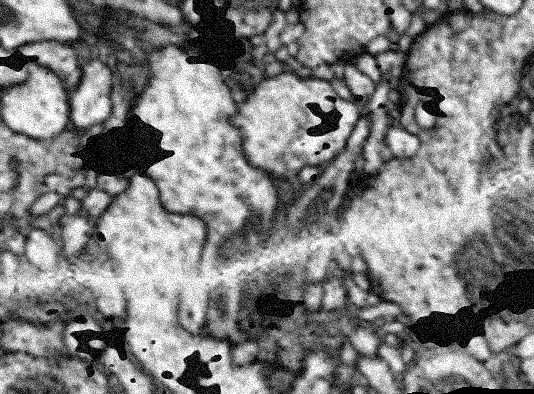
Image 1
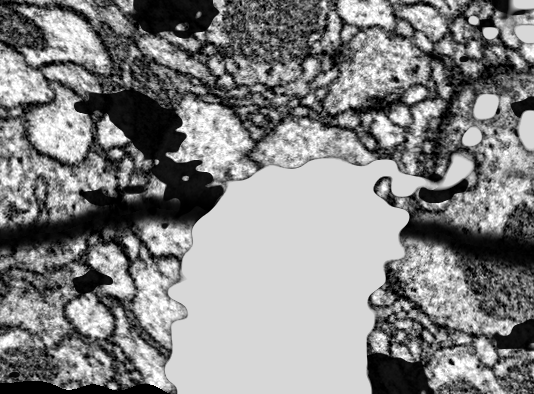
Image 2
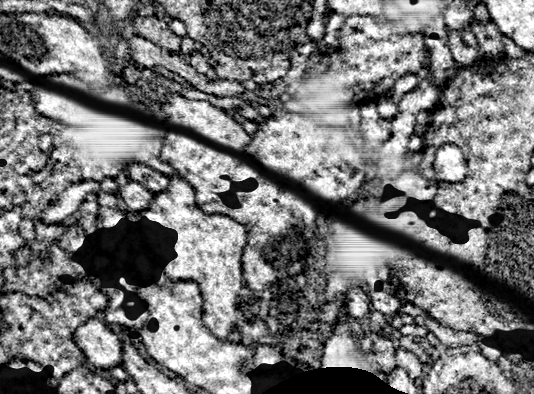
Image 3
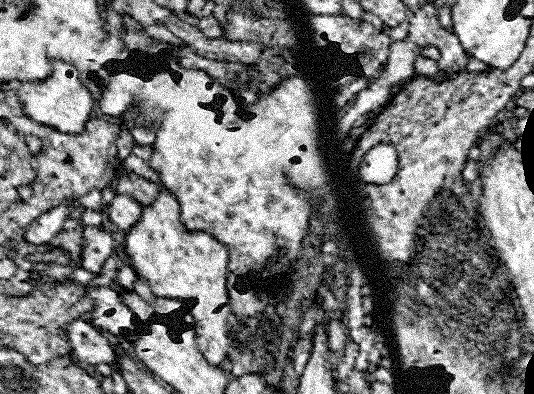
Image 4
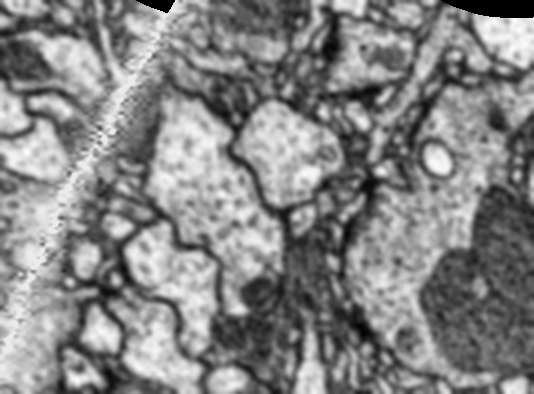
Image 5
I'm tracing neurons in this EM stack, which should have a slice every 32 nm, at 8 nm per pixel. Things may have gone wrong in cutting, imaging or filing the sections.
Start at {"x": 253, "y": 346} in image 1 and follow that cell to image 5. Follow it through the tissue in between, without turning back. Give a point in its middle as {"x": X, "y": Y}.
{"x": 224, "y": 381}

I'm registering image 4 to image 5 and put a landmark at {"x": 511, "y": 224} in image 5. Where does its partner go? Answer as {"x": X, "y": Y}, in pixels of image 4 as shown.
{"x": 459, "y": 239}

